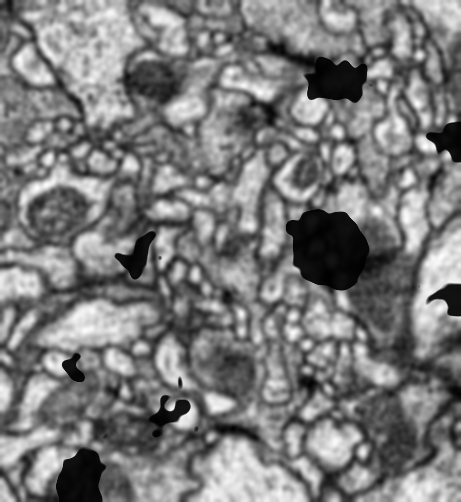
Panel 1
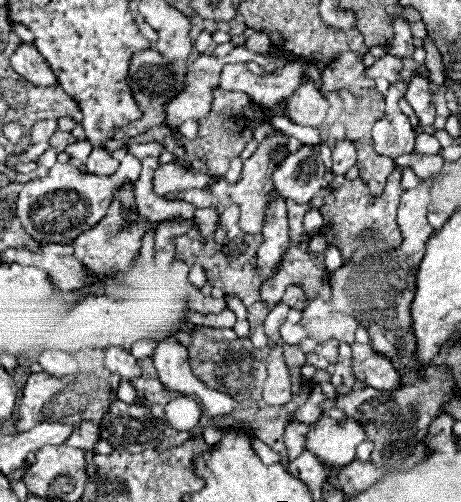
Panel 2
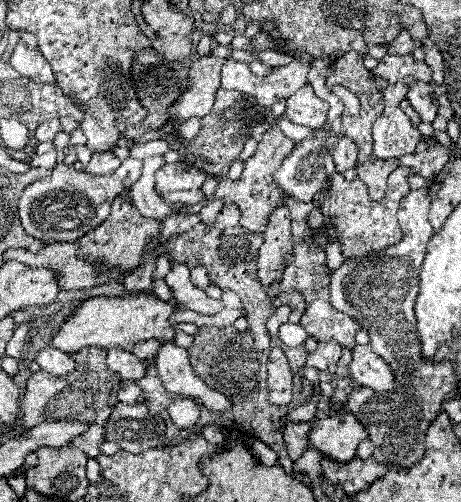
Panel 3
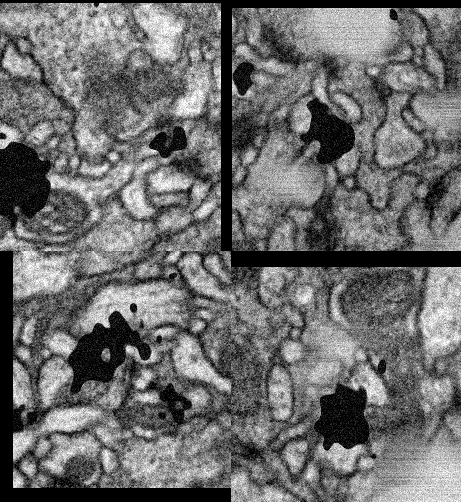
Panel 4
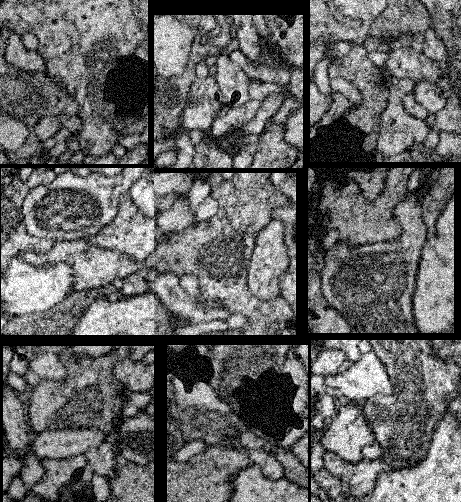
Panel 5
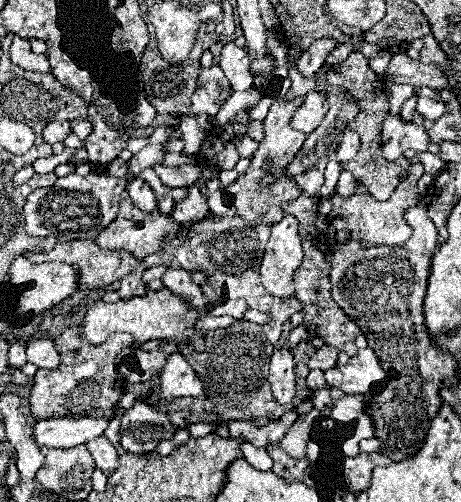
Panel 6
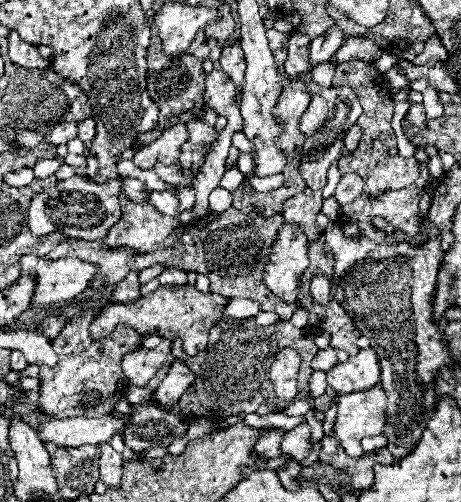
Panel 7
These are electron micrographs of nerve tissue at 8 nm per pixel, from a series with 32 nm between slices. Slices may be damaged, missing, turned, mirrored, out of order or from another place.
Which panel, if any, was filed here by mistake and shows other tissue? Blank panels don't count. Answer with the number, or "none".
none

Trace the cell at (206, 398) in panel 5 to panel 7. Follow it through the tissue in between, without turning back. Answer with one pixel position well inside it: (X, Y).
(180, 378)

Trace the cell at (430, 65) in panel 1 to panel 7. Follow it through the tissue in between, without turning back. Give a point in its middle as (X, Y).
(434, 48)

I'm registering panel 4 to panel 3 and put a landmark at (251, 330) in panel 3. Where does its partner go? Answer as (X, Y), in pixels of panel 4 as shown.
(250, 346)

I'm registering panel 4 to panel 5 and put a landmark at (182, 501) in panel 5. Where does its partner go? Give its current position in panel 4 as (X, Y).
(181, 477)

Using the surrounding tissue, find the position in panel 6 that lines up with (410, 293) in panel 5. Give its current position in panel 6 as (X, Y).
(418, 295)

